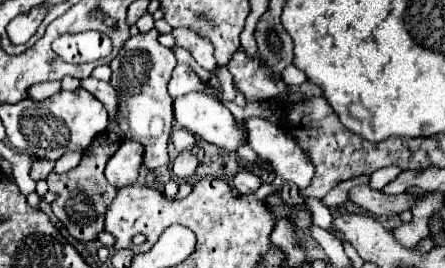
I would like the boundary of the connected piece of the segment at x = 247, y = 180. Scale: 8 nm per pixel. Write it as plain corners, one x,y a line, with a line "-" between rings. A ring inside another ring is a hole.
238,172
236,176
234,176
234,188
236,188
236,192
238,194
252,194
252,192
256,192
258,188
260,188
260,178
256,176
256,174
252,174
252,172

